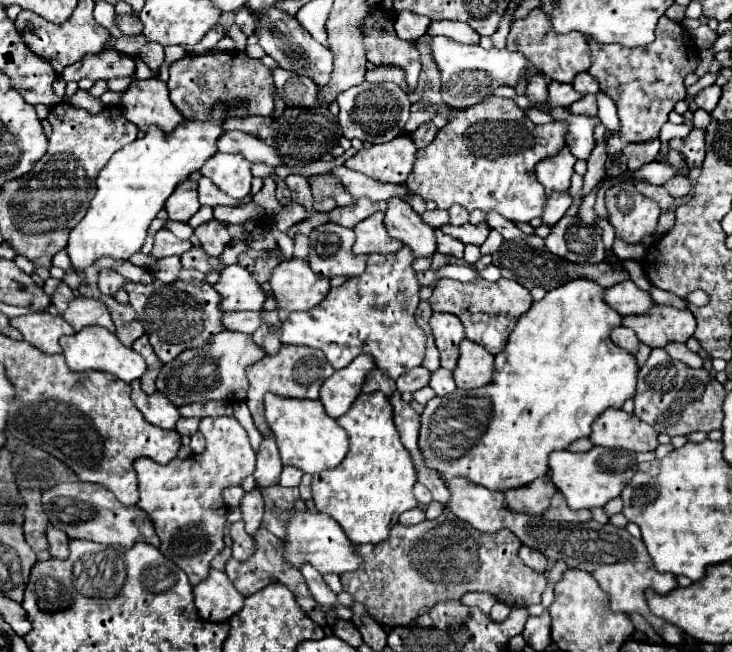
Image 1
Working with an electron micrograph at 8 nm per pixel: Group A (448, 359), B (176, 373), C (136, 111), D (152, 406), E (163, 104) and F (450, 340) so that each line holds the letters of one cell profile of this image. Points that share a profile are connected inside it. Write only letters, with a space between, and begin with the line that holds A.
A F
B
C E
D

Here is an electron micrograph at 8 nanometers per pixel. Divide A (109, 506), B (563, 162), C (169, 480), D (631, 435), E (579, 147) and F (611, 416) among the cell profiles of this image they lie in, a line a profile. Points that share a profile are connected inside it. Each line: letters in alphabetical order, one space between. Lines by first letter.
A
B
C
D F
E

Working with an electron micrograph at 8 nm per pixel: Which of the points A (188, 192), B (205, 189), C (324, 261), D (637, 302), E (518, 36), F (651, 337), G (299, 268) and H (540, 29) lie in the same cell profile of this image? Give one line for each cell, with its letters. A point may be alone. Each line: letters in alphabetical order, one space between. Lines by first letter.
A
B
C
D
E H
F
G

